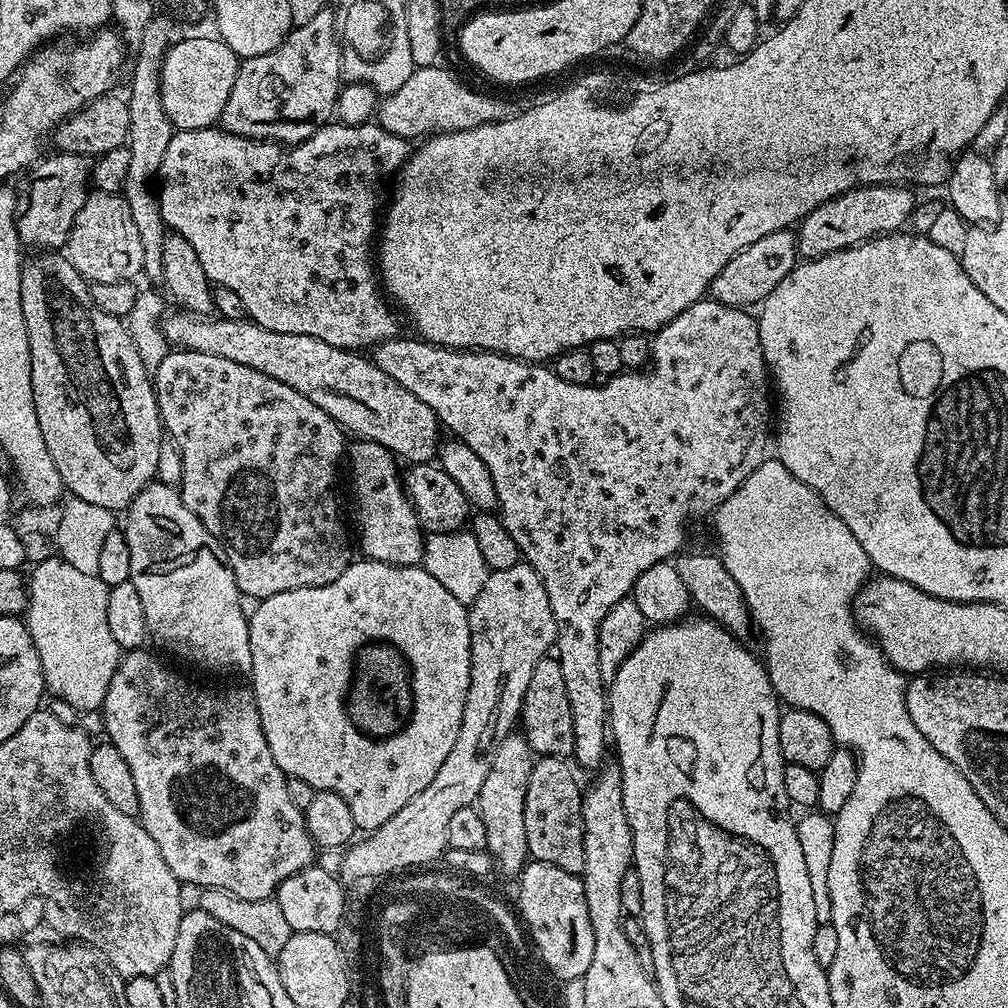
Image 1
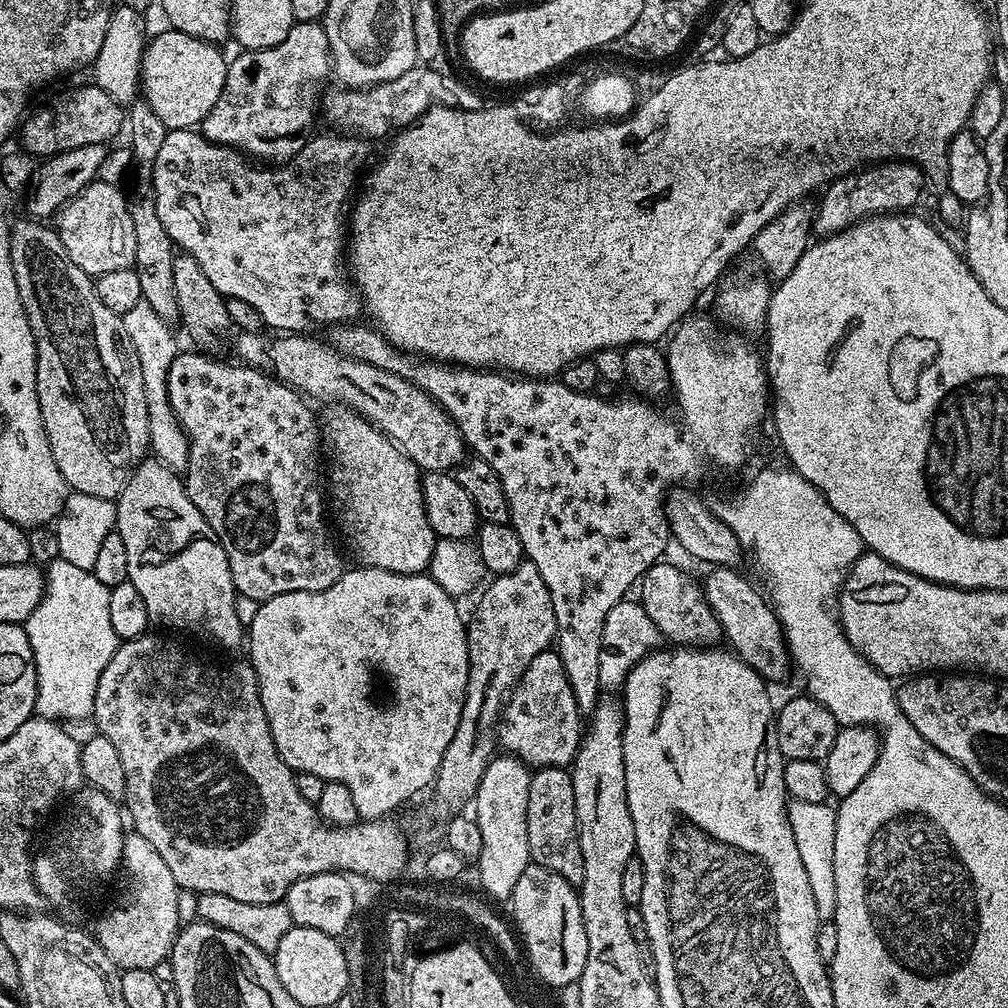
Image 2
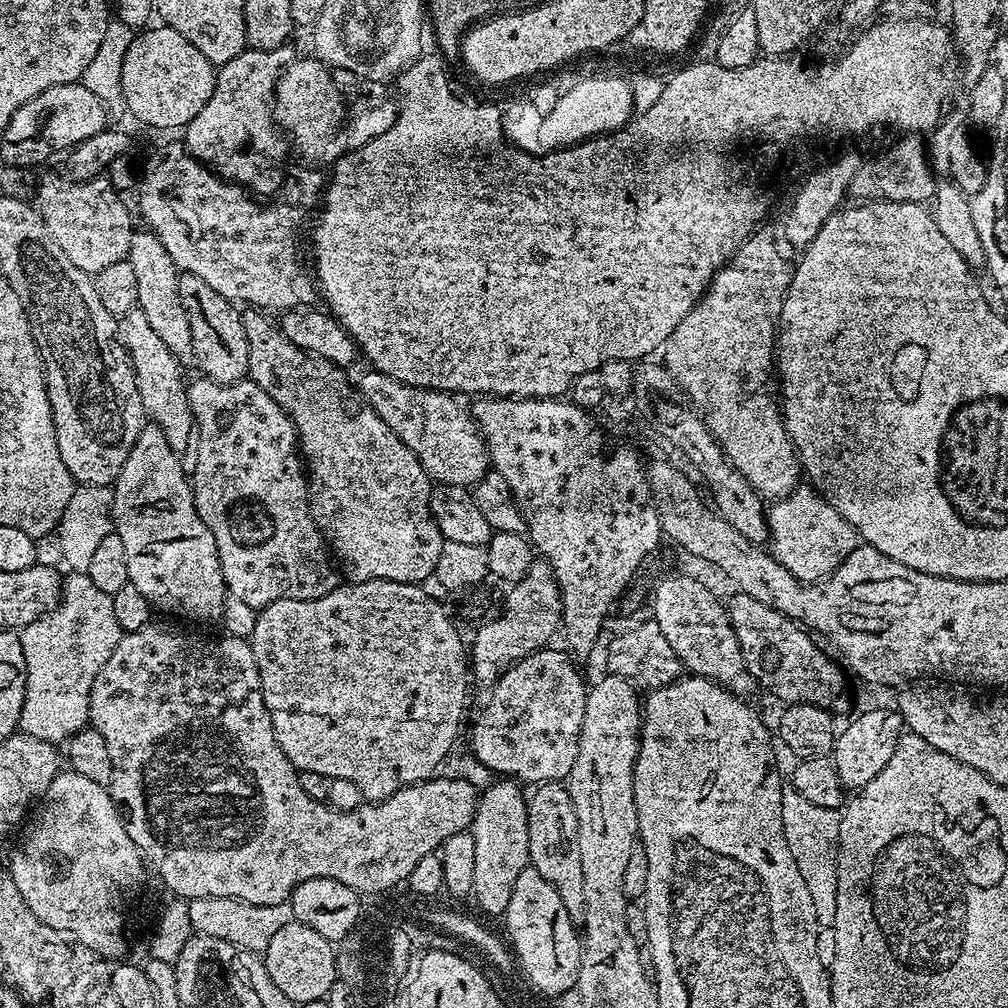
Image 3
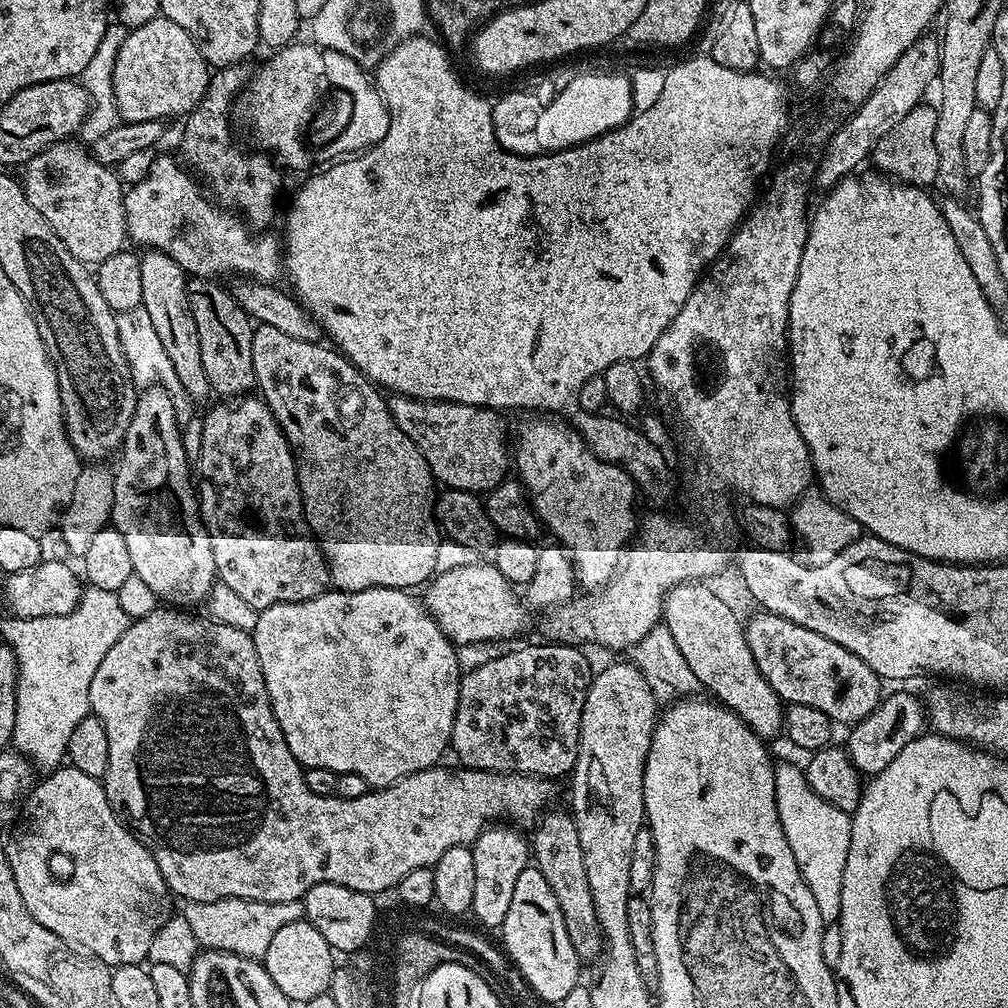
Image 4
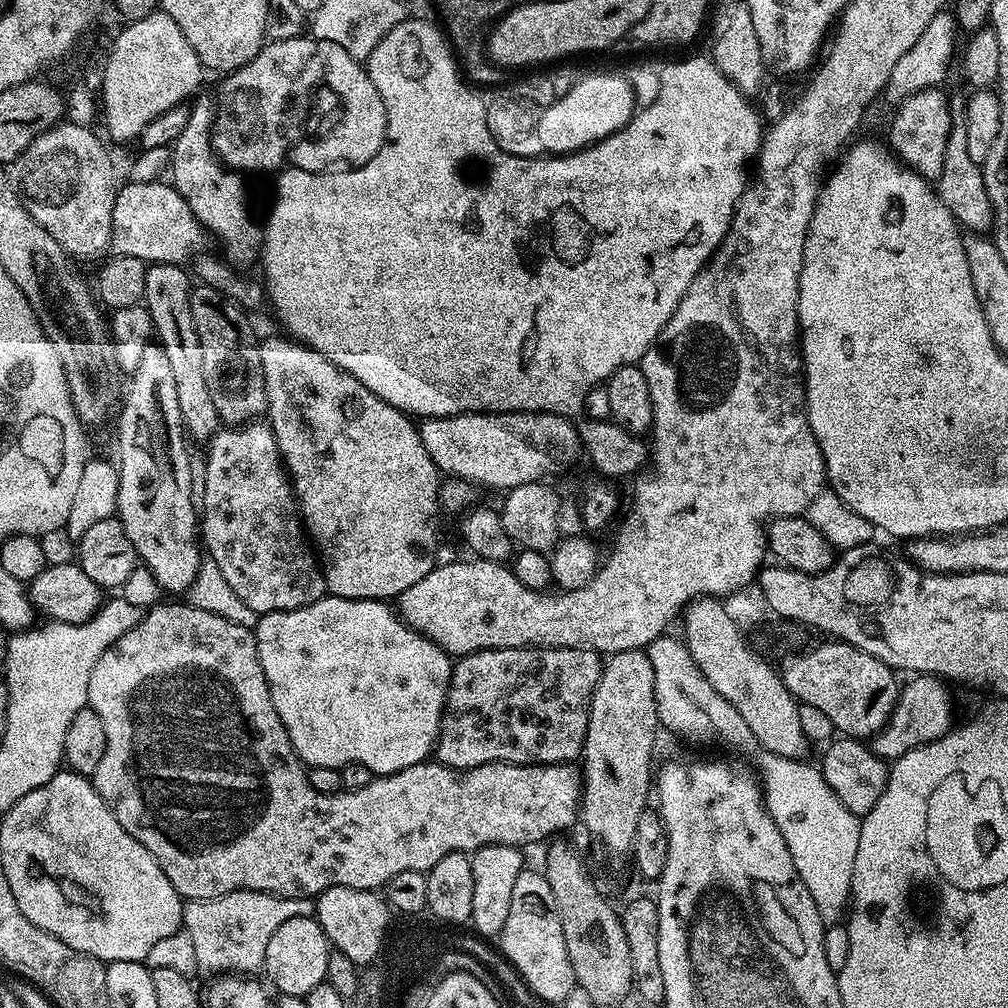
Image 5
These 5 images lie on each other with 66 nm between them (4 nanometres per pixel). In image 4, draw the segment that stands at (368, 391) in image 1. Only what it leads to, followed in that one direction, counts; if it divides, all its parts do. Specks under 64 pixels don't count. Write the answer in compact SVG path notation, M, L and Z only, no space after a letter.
M397 395L388 400L388 409L402 434L409 436L414 446L418 446L422 458L426 458L432 479L445 489L487 494L509 475L510 444L508 448L499 411L458 402Z

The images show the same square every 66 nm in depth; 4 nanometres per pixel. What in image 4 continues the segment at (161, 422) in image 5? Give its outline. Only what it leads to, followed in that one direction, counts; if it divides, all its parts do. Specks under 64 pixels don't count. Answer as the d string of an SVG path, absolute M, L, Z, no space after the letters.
M145 388L137 395L134 418L130 418L130 426L126 426L124 442L118 452L120 461L114 464L114 506L110 524L119 530L126 542L134 575L154 590L157 601L188 610L193 607L191 604L203 605L207 601L218 577L210 534L200 519L198 492L194 487L193 473L192 476L188 473L188 452L184 449L180 431L182 425L176 420L174 402L167 390Z

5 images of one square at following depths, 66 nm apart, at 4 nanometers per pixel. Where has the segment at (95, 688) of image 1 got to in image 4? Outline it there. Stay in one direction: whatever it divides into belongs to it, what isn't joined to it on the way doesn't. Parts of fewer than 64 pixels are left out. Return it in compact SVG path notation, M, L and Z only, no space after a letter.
M88 586L83 589L79 607L70 614L43 616L33 620L17 619L15 623L20 636L10 640L18 665L16 717L11 747L20 755L28 757L37 769L55 770L61 767L62 761L67 757L70 733L74 731L74 726L78 726L78 722L82 722L82 718L90 714L90 682L94 682L94 674L98 666L102 666L102 658L106 658L110 646L114 646L114 642L122 638L130 621L114 592Z

